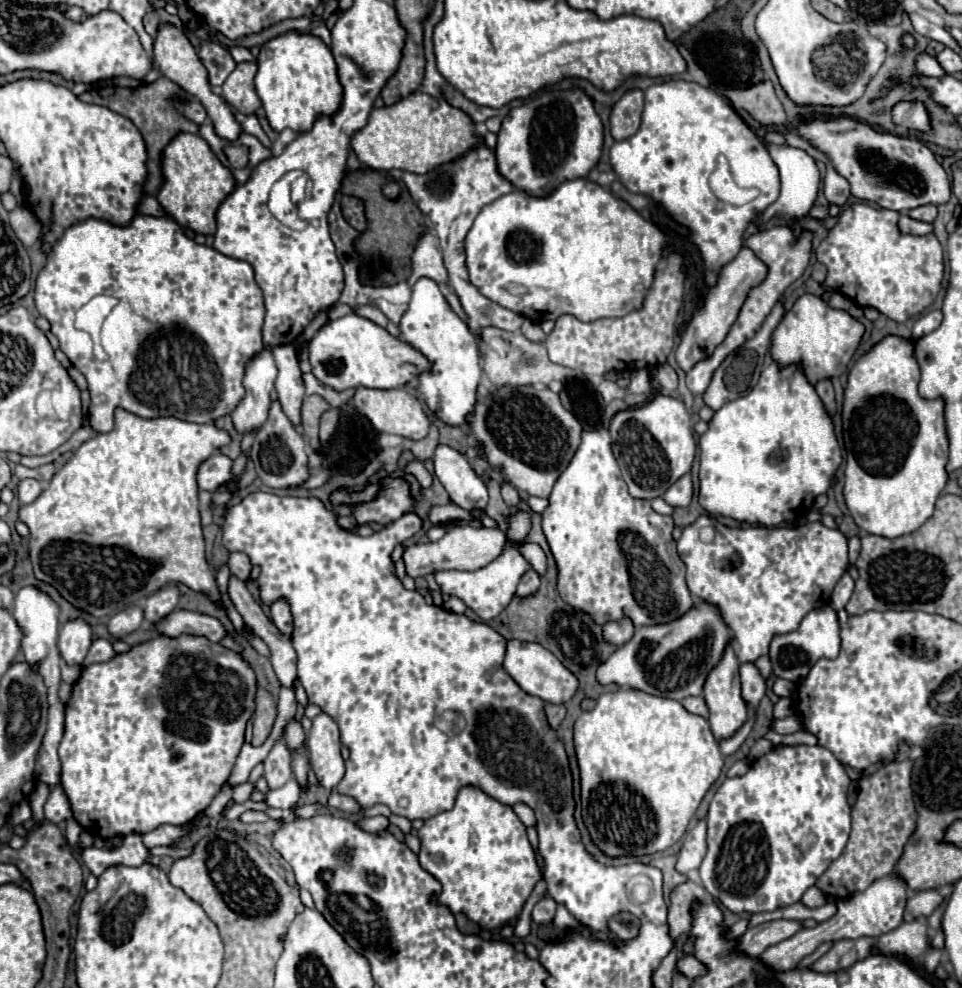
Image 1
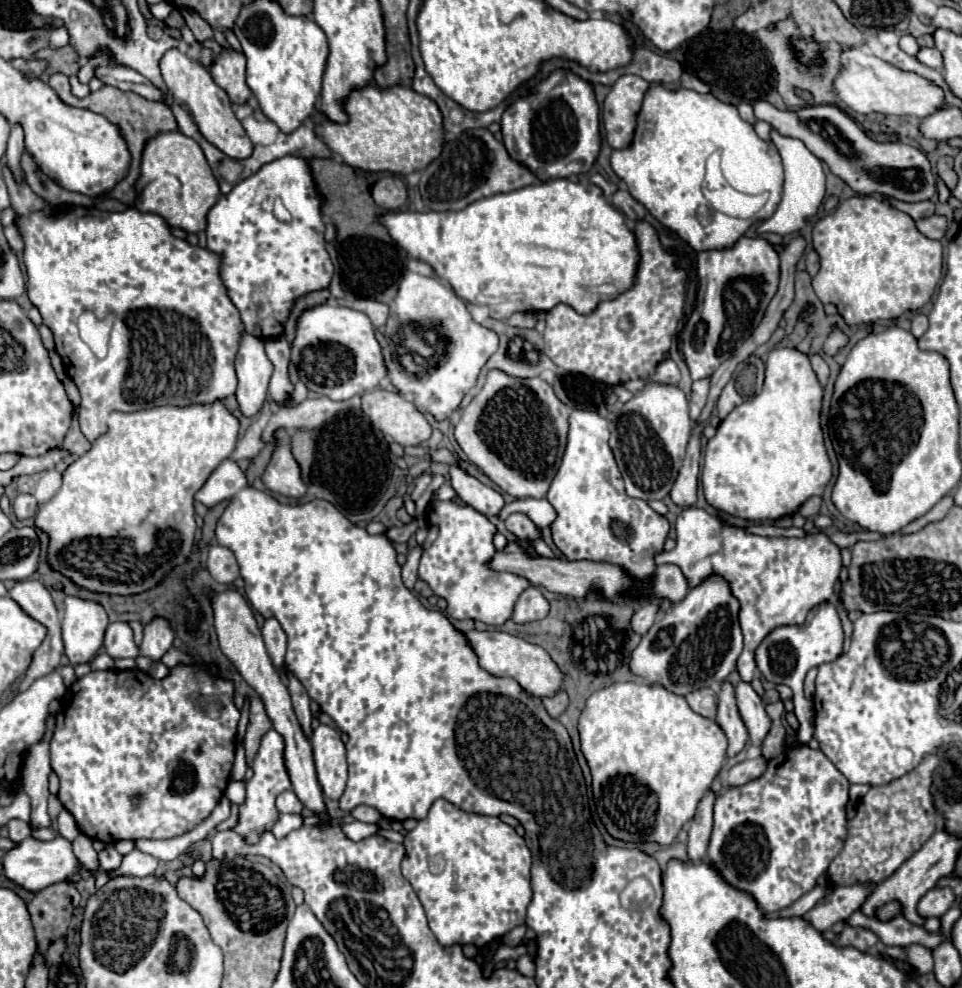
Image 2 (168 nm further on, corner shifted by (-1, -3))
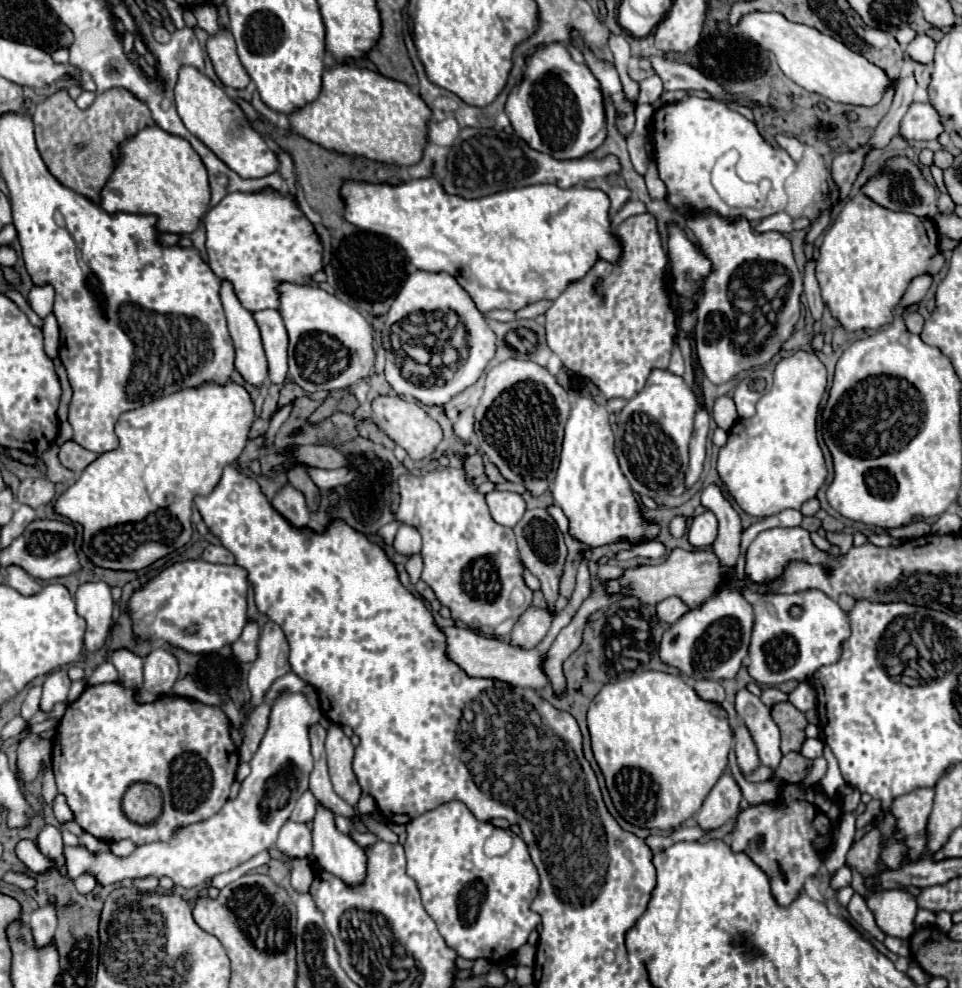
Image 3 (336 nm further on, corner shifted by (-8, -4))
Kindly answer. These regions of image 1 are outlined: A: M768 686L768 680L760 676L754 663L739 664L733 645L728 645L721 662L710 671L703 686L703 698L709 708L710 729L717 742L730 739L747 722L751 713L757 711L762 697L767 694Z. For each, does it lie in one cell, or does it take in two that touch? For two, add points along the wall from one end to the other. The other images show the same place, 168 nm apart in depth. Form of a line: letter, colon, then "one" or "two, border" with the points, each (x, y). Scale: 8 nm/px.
A: two, border (741, 665), (738, 668), (740, 695), (745, 706), (751, 712)

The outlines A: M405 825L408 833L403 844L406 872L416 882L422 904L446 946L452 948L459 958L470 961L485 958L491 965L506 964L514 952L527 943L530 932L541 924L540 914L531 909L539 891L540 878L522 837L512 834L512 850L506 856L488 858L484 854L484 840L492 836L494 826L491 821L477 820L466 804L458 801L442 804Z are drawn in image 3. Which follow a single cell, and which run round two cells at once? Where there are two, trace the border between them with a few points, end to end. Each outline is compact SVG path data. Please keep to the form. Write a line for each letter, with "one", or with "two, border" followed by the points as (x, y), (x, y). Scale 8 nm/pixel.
A: one

